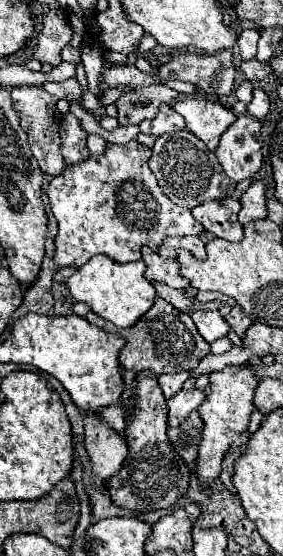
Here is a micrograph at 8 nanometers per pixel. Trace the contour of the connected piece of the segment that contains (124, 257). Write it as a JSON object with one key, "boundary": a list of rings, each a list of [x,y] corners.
{"boundary":[[[130,140],[128,144],[106,144],[104,154],[90,154],[86,160],[66,166],[60,176],[54,176],[46,186],[46,196],[50,200],[52,214],[58,220],[58,234],[54,238],[56,266],[82,266],[94,254],[106,254],[112,260],[124,264],[140,260],[140,248],[150,246],[154,252],[162,244],[164,236],[186,236],[186,234],[200,234],[202,224],[196,222],[186,208],[178,208],[172,204],[164,194],[162,188],[156,184],[152,170],[148,168],[148,158],[152,150],[142,146],[138,140]]]}

